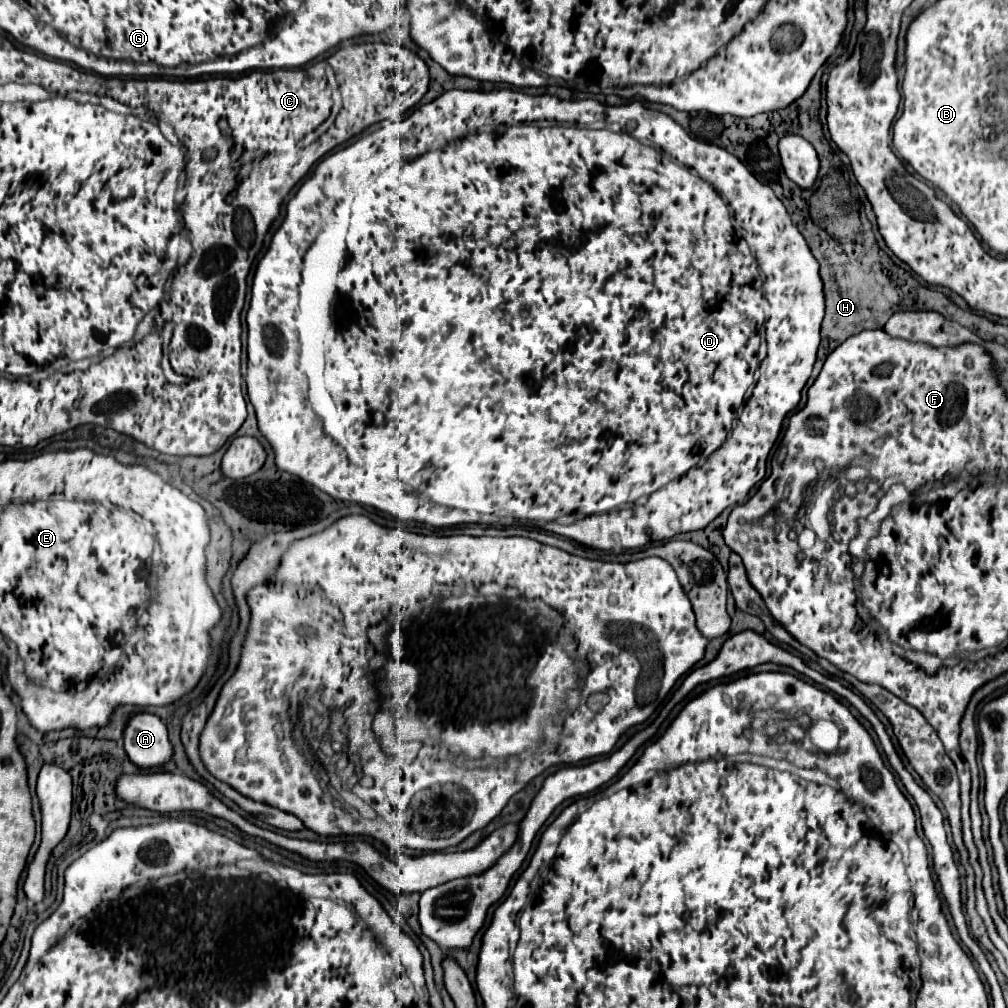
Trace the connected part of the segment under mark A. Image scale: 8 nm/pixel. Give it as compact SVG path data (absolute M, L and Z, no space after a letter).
M135 714L125 728L125 752L139 768L159 768L173 760L167 726L155 714Z

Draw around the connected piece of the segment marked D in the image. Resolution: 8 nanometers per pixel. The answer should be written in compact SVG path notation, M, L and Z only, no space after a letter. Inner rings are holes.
M501 88L501 90L491 90L491 92L477 92L477 90L447 90L447 92L443 92L443 94L441 94L441 96L439 96L439 98L435 98L435 100L433 100L433 102L429 102L429 104L423 104L423 106L419 106L419 108L417 108L417 110L413 110L413 114L411 114L411 116L407 116L407 118L405 118L405 120L399 120L399 122L389 122L389 120L385 120L385 122L381 122L381 124L379 124L379 126L377 126L377 128L375 128L375 130L373 130L373 132L369 132L369 134L365 134L365 136L363 136L363 138L359 138L359 140L357 140L357 142L353 142L353 144L349 144L349 146L347 146L347 148L343 148L343 150L337 150L337 152L335 152L335 154L331 154L331 156L327 156L327 158L325 158L325 160L323 160L323 162L321 162L321 164L319 164L319 166L317 166L317 168L315 168L315 172L313 172L313 174L311 174L311 176L309 176L309 178L307 178L307 182L303 182L303 186L301 186L301 188L299 188L299 190L297 190L297 194L295 194L295 196L293 196L293 198L291 198L291 200L289 200L289 202L287 202L287 214L285 214L285 220L283 220L283 224L281 224L281 226L279 226L279 230L277 230L277 232L275 232L275 234L273 234L273 238L271 238L271 244L269 244L269 250L267 250L267 252L265 252L265 256L263 256L263 258L261 258L261 260L259 260L259 264L257 264L257 268L255 268L255 276L253 276L253 286L251 286L251 308L249 308L249 310L247 310L247 326L249 326L249 332L247 332L247 344L249 344L249 346L247 346L247 352L249 352L249 360L247 360L247 394L249 394L249 400L251 400L251 404L253 404L253 408L255 408L255 412L257 412L257 420L259 420L259 430L261 430L261 434L263 434L263 436L265 436L265 438L267 438L267 442L269 442L269 444L271 444L271 448L273 448L273 450L275 450L275 464L277 464L277 468L279 468L279 470L283 470L283 472L289 472L289 474L293 474L293 476L299 476L299 478L301 478L301 480L305 480L305 482L309 482L309 484L313 484L313 486L317 486L317 488L319 488L319 490L323 490L323 492L327 492L327 494L329 494L329 496L333 496L333 498L339 498L339 500L347 500L347 502L357 502L357 504L363 504L363 506L373 506L373 508L377 508L377 510L378 510L378 511L381 511L381 512L385 512L385 513L387 513L387 514L389 514L389 515L391 515L391 516L392 516L392 517L393 517L393 518L395 518L395 519L396 519L396 520L398 520L398 521L400 521L400 522L402 522L402 523L403 523L403 524L405 524L405 525L406 525L406 526L412 526L412 525L415 525L415 524L419 524L419 523L421 523L421 524L427 524L427 525L428 525L428 524L429 524L429 526L434 526L434 527L439 527L439 528L443 528L443 527L454 527L454 526L460 526L460 525L469 525L469 524L480 524L480 525L482 525L482 526L485 526L485 527L486 527L486 526L495 526L495 525L496 525L496 526L498 526L498 527L502 527L502 526L503 526L503 527L507 527L507 526L511 526L511 525L512 525L512 526L521 526L521 525L522 525L522 524L523 524L523 525L527 525L527 524L528 524L528 526L531 526L531 527L532 527L532 528L533 528L533 527L534 527L534 528L535 528L535 529L540 529L540 530L547 530L547 531L548 531L548 530L549 530L549 532L553 532L553 534L559 534L559 536L563 536L563 538L569 538L569 540L575 540L575 542L579 542L579 544L583 544L583 546L589 546L589 548L599 548L599 550L631 550L631 548L643 548L643 546L645 546L645 544L649 544L649 542L661 542L661 540L667 540L667 538L671 538L671 536L675 536L675 534L679 534L679 532L693 532L693 530L701 530L701 528L705 528L705 526L707 526L707 524L709 524L709 522L711 522L711 520L715 520L715 518L717 518L717 516L719 516L719 514L721 514L721 512L723 512L723 510L725 510L725 508L727 508L727 506L731 506L731 504L741 504L741 502L745 502L745 498L747 498L747 494L749 494L749 490L751 490L751 488L753 488L753 486L755 486L755 484L757 484L757 482L759 482L759 480L761 480L761 478L763 478L763 476L765 476L765 462L767 462L767 456L769 456L769 452L771 452L771 448L773 448L773 444L775 444L775 440L777 440L777 436L779 436L779 430L781 430L781 424L783 424L783 420L785 420L785 416L787 416L787 414L789 414L789 412L793 412L793 410L795 410L795 408L797 408L797 404L799 404L799 398L801 398L801 390L803 390L803 386L805 386L805 384L807 384L807 380L809 380L809 376L811 376L811 368L813 368L813 362L815 362L815 358L817 358L817 348L819 348L819 328L821 328L821 320L823 320L823 310L825 310L825 304L823 304L823 282L821 282L821 278L819 278L819 264L817 264L817 260L815 260L815 258L813 258L813 254L811 254L811 250L809 250L809 246L807 246L807 242L805 242L805 238L803 238L803 236L801 236L801 232L799 232L799 230L797 230L797 228L795 228L795 226L793 226L793 222L791 222L791 218L789 218L789 214L787 214L787 210L785 210L785 206L783 206L783 202L781 202L781 200L779 200L779 198L777 198L777 196L775 196L775 194L773 194L773 190L771 190L771 188L769 188L769 186L767 186L767 184L761 184L761 182L759 182L759 180L757 180L757 178L755 178L755 176L753 176L753 174L751 174L751 172L749 172L749 170L747 170L747 168L745 168L745 166L743 166L743 164L741 164L741 162L739 162L739 158L735 158L735 156L733 156L733 154L731 154L731 152L727 152L727 150L725 150L725 148L719 148L719 146L715 146L715 144L707 144L707 142L701 142L701 140L695 140L695 138L691 138L691 136L689 136L689 134L687 134L687 132L685 132L685 130L683 130L683 128L681 128L681 126L679 126L679 124L677 124L677 122L675 122L675 120L673 120L673 118L671 118L671 116L667 116L667 114L663 114L663 112L657 112L657 110L651 110L651 108L645 108L645 106L643 106L643 104L641 104L641 102L639 102L639 100L633 100L633 102L629 102L629 104L619 104L619 105L617 105L617 106L610 106L610 105L606 105L606 104L604 104L604 103L600 103L600 102L598 102L598 101L597 101L597 100L595 100L595 99L592 99L592 98L588 98L588 99L581 99L581 100L578 100L578 99L576 99L576 100L559 100L559 98L555 98L555 96L549 96L549 94L543 94L543 96L527 96L527 94L523 94L523 92L513 92L513 90L509 90L509 88ZM539 120L549 120L549 122L555 122L555 124L551 124L551 126L537 126L537 124L533 124L533 122L539 122ZM347 192L351 192L351 250L347 250L347 258L345 258L345 266L343 266L343 268L341 268L341 272L339 272L339 276L337 276L337 292L339 292L339 294L337 294L337 302L335 302L335 308L337 308L337 310L339 310L339 318L337 318L337 320L335 320L335 338L333 338L333 340L331 340L331 368L317 368L317 370L315 370L315 374L311 374L311 380L309 380L309 382L305 382L305 380L301 380L301 372L303 372L303 370L301 370L301 368L299 368L299 350L297 350L297 328L295 328L295 314L297 314L297 282L299 282L299 276L301 276L301 262L303 262L303 252L305 252L305 250L307 250L307 248L309 248L309 246L311 246L311 240L315 240L315 236L317 236L317 234L311 234L311 230L317 230L317 226L319 226L319 224L321 224L321 212L319 212L319 210L321 210L321 204L323 204L323 202L327 202L327 196L339 196L339 198L341 198L341 196L345 196L345 194L347 194ZM727 204L729 204L729 206L731 206L731 208L733 208L733 218L735 218L735 226L737 226L737 228L741 228L741 234L743 234L743 236L741 236L741 234L739 234L739 230L737 230L737 228L735 228L735 226L733 226L733 222L731 222L731 212L729 212L729 206L727 206ZM757 264L759 264L759 270L761 270L761 274L763 274L763 276L765 276L765 278L763 278L763 294L765 294L765 298L767 298L767 300L769 300L769 304L771 304L771 318L769 318L769 320L767 320L767 324L765 324L765 328L767 328L767 330L765 330L765 334L767 334L767 358L765 358L765 360L763 360L763 362L760 362L760 367L759 367L759 370L760 370L760 372L761 372L761 378L759 378L759 382L757 382L757 384L755 384L755 388L753 388L753 394L751 394L751 398L749 398L749 400L747 400L747 402L745 402L745 406L743 406L743 412L741 412L741 416L739 416L739 418L737 418L737 426L735 426L735 428L733 428L733 432L731 432L731 436L729 436L729 438L727 438L727 430L731 430L731 422L733 422L733 418L735 418L735 410L737 410L737 408L739 408L739 406L741 406L741 402L743 402L743 394L745 394L745 392L747 392L747 388L749 388L749 386L751 386L751 382L753 382L753 372L755 372L755 368L757 368L757 366L759 366L759 360L757 360L757 352L759 352L759 344L761 344L761 338L759 338L759 332L757 332L757 326L759 326L759 324L763 324L763 322L765 322L765 314L763 314L763 294L761 294L761 276L759 276L759 270L757 270Z

